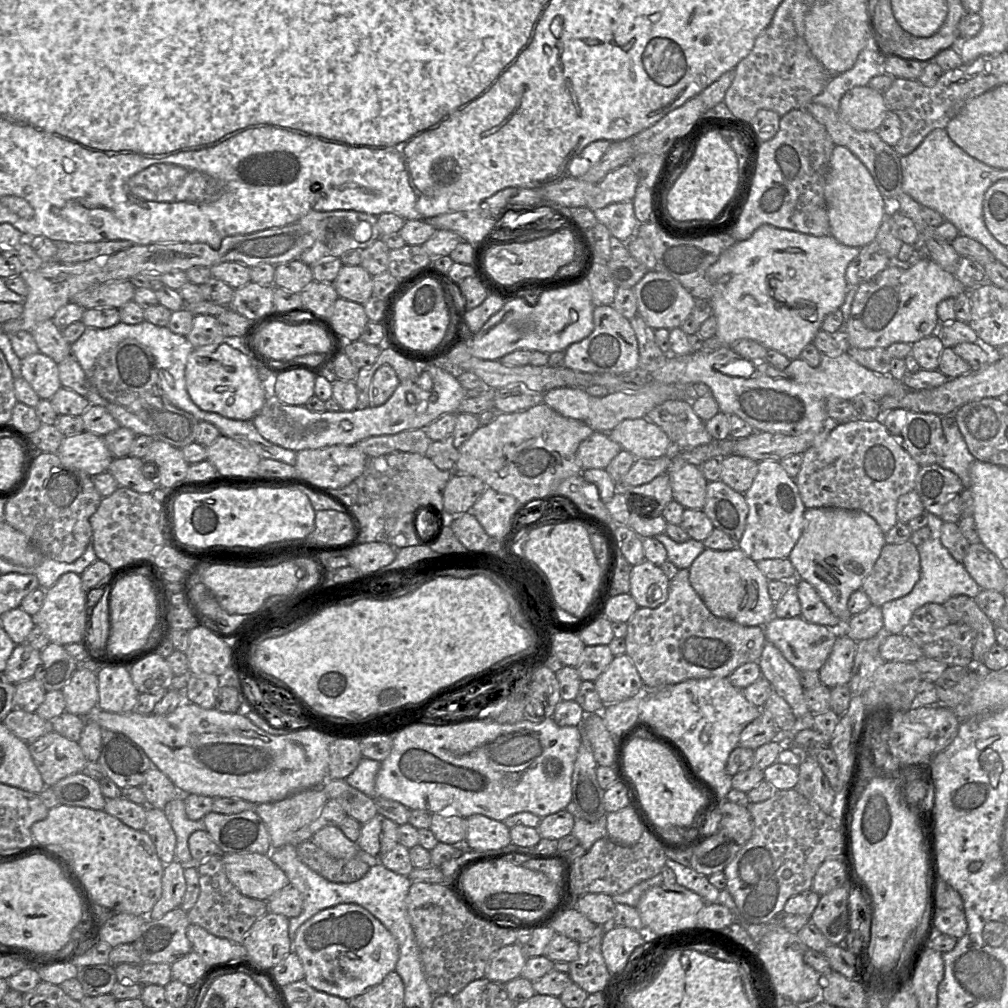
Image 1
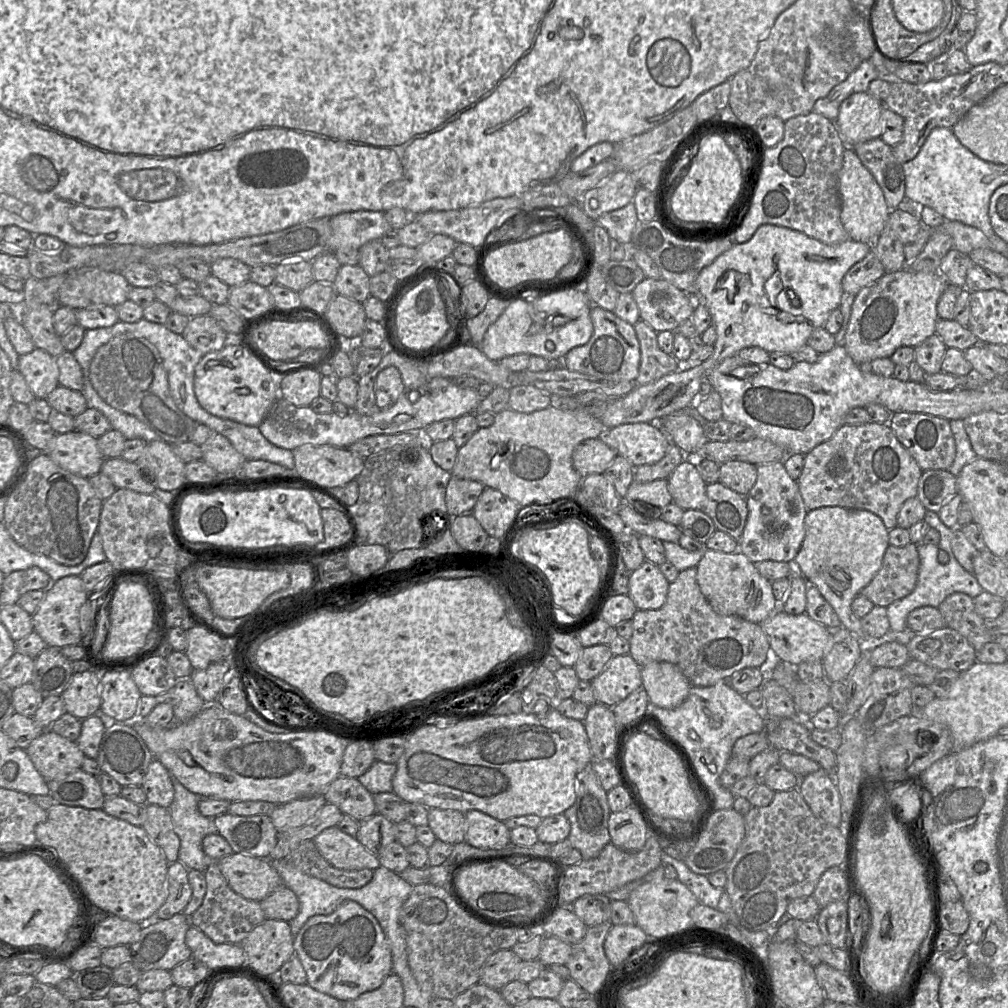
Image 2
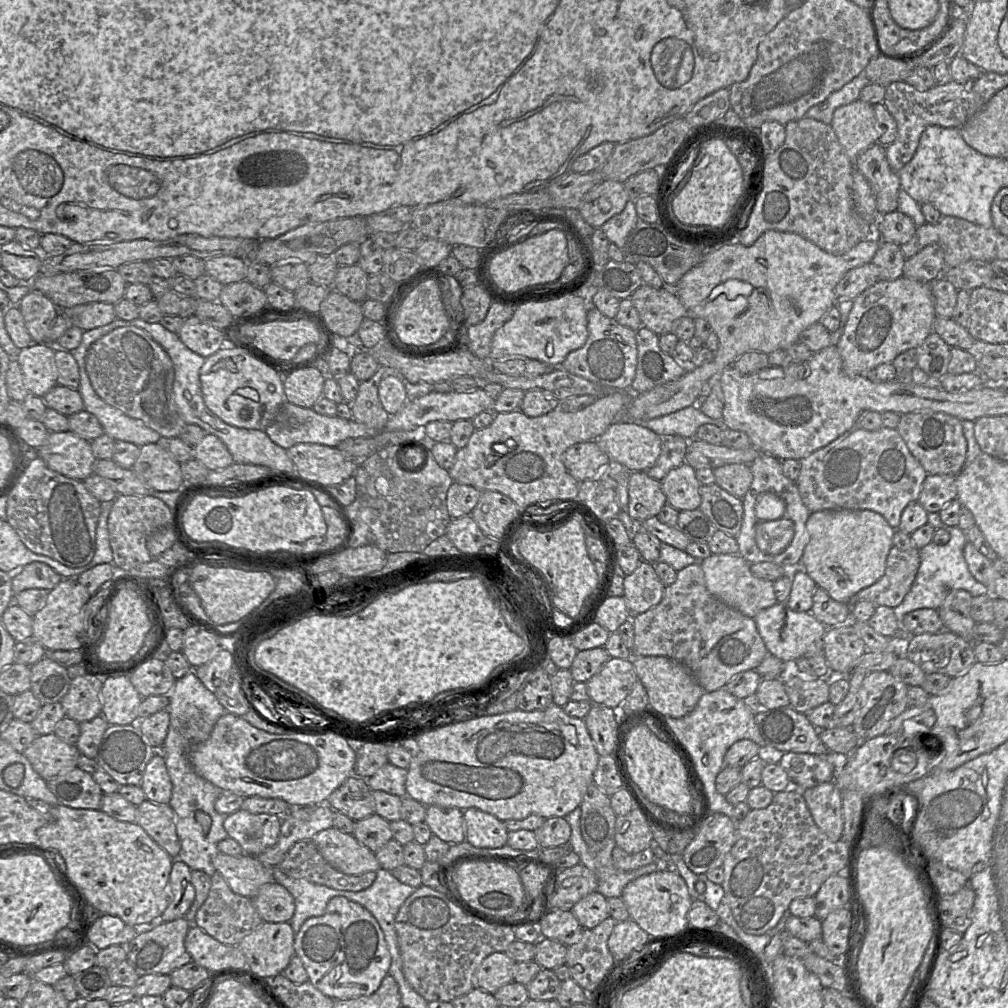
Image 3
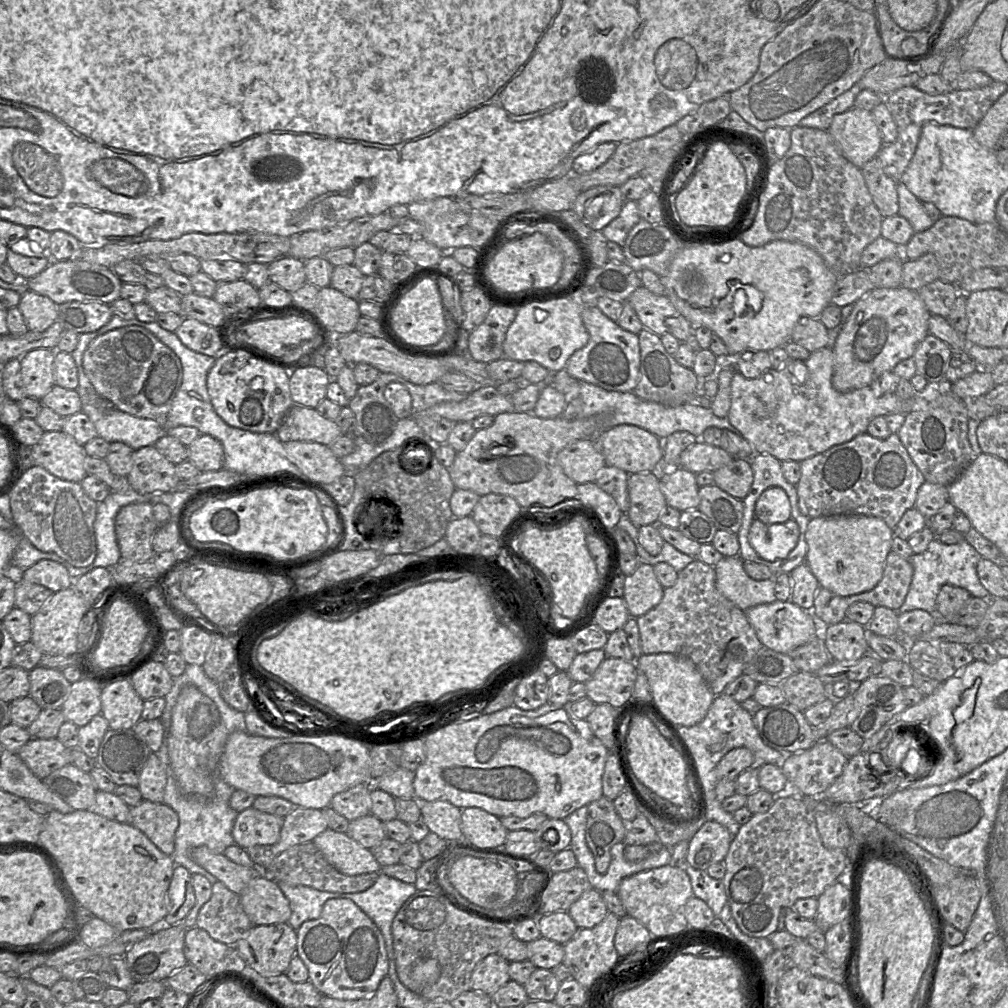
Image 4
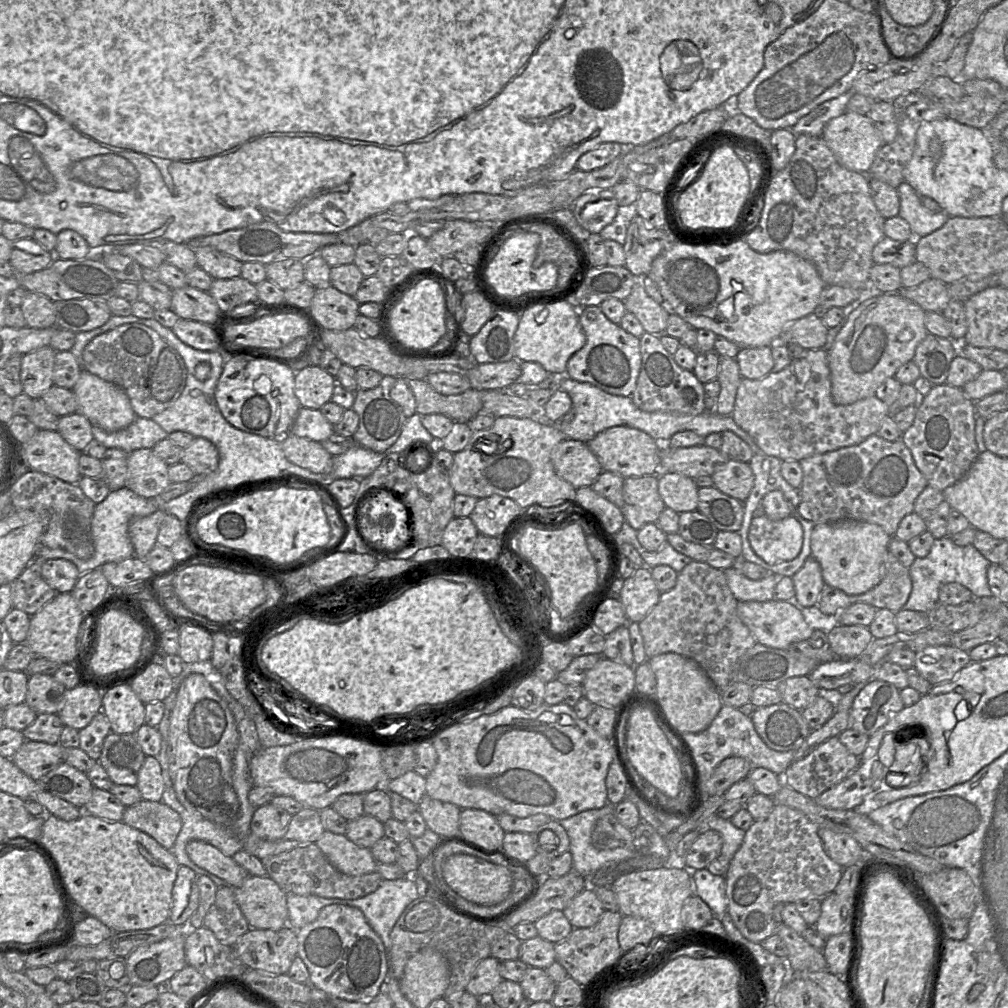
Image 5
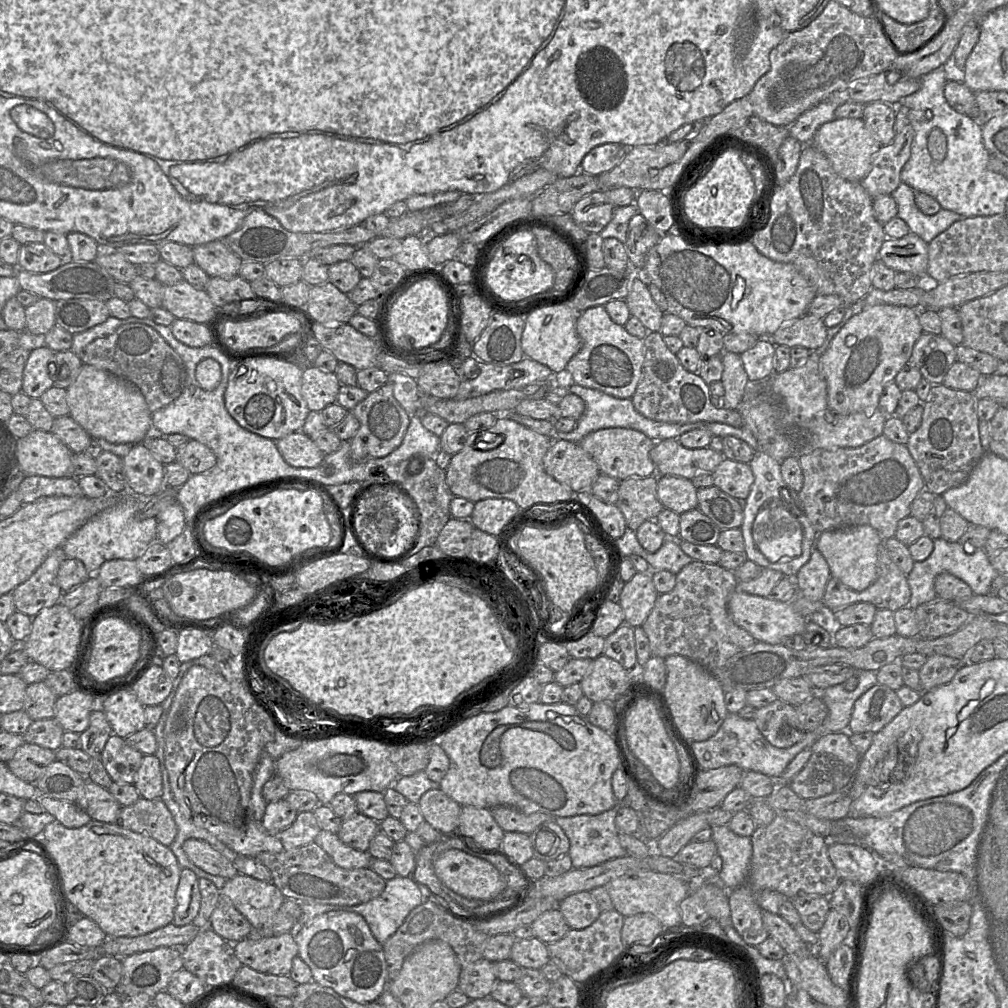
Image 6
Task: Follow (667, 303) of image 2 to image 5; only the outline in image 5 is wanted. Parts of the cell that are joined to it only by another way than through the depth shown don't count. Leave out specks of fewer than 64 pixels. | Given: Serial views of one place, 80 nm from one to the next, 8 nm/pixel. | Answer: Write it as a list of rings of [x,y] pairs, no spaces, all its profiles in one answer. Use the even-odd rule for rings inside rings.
[[[641,279],[623,302],[627,312],[636,316],[646,332],[660,337],[665,335],[671,311],[666,305],[657,303],[647,294]]]

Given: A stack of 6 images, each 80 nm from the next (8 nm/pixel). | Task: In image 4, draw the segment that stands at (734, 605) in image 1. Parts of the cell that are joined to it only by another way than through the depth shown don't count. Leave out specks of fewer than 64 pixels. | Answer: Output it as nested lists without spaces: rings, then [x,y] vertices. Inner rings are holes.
[[[739,556],[723,557],[714,567],[716,588],[743,611],[777,600],[775,579],[754,580],[744,570]]]

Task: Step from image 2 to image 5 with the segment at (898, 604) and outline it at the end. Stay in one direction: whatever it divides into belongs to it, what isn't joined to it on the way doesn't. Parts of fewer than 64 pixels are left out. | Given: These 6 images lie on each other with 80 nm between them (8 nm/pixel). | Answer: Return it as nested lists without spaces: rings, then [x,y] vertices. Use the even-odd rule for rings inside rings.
[[[950,537],[934,539],[929,554],[924,558],[915,558],[909,568],[912,589],[902,609],[927,614],[938,602],[942,585],[955,582],[969,589],[974,598],[992,596],[987,581],[987,568],[990,562],[972,545],[958,546]]]

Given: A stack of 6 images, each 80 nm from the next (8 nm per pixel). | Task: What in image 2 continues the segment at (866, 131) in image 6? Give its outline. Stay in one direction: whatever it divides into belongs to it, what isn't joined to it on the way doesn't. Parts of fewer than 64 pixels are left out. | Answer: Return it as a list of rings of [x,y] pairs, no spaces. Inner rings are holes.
[[[868,92],[854,93],[842,101],[835,124],[848,147],[881,137],[884,106]]]

